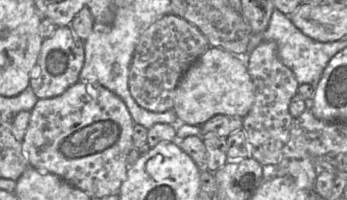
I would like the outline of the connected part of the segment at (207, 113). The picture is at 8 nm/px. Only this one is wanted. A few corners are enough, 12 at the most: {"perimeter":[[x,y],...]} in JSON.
{"perimeter":[[210,46],[177,85],[186,124],[245,117],[254,102],[248,56]]}

